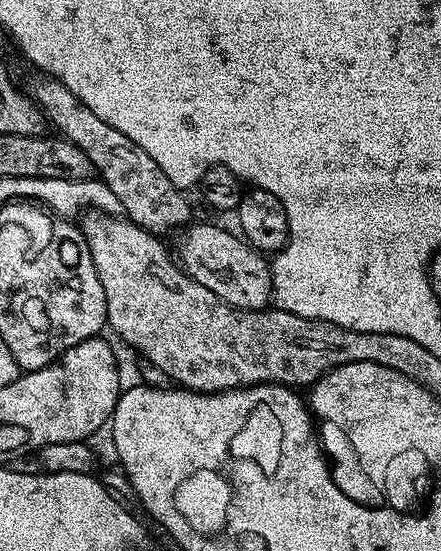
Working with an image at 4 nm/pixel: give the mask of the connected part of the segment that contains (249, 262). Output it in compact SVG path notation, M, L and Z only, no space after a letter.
M191 222L178 233L179 252L177 248L177 259L184 272L188 276L193 276L201 286L213 290L217 298L221 298L227 304L235 308L250 308L252 310L263 310L272 303L273 300L273 268L268 257L259 249L248 244L242 235L234 236L231 232L226 232L223 228L218 228L215 224L195 224Z

